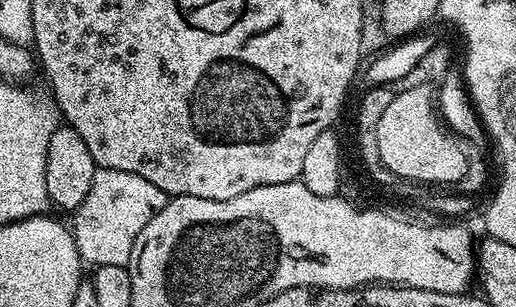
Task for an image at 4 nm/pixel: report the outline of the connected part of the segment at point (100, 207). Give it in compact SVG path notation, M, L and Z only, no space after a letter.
M97 168L90 192L72 215L73 237L81 260L92 267L127 265L135 239L167 200L160 187L142 176Z

